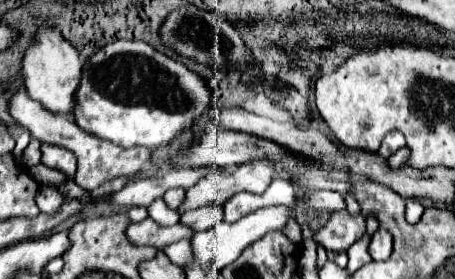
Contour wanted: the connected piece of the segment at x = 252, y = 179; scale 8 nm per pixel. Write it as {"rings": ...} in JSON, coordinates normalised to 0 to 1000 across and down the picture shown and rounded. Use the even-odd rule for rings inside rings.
{"rings":[[[543,577],[543,591],[499,606],[495,627],[464,613],[411,685],[402,735],[424,735],[424,749],[459,728],[495,735],[516,692],[530,685],[574,699],[596,663],[600,627],[604,591],[596,591],[596,577]]]}

